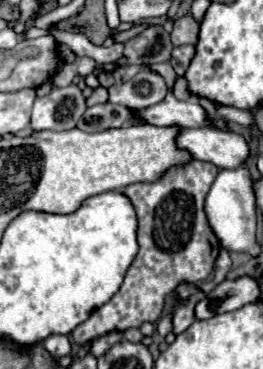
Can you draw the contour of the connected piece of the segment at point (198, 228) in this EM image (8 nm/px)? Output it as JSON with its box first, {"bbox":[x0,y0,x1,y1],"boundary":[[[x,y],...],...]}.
{"bbox":[72,161,222,345],"boundary":[[[188,161],[170,167],[152,183],[132,183],[124,187],[122,193],[130,199],[138,215],[140,249],[116,295],[72,331],[72,339],[78,345],[94,341],[96,337],[112,331],[140,327],[144,321],[156,323],[162,315],[166,297],[178,283],[200,283],[212,273],[214,261],[222,247],[218,237],[212,233],[212,227],[208,225],[204,199],[216,175],[216,165],[204,161]]]}

